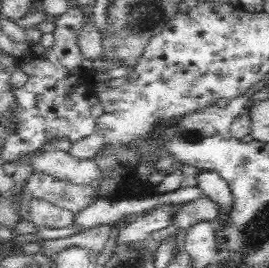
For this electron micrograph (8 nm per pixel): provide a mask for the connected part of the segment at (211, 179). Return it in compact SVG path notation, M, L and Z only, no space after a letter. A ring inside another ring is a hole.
M200 169L201 173L195 177L197 186L202 189L202 195L219 204L221 215L216 219L215 226L219 227L230 213L233 196L229 184L216 171Z

